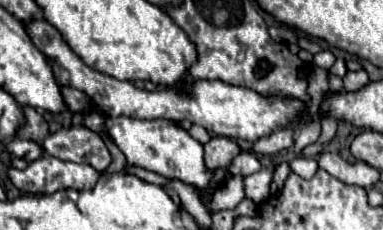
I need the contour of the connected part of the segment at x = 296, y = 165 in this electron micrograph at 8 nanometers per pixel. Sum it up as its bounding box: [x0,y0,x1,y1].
[289,157,317,179]

